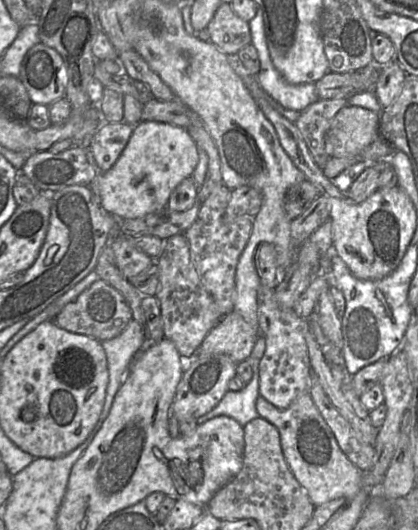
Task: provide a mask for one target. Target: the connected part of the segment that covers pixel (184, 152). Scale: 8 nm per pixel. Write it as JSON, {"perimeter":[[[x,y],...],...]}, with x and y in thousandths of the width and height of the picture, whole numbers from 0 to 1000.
{"perimeter":[[[337,228],[328,236],[318,238],[318,247],[311,264],[301,274],[299,281],[294,283],[292,291],[287,292],[285,300],[278,304],[278,308],[266,315],[266,319],[254,323],[251,326],[242,323],[242,332],[237,334],[237,385],[254,400],[270,406],[285,415],[323,413],[342,409],[359,402],[380,400],[400,392],[400,385],[414,358],[440,338],[459,332],[474,306],[476,306],[476,279],[464,262],[457,258],[457,255],[450,251],[450,247],[443,242],[416,238],[404,232],[388,232],[373,228]]]}

